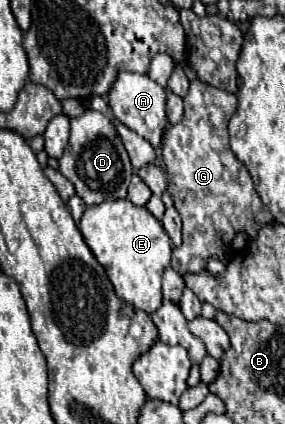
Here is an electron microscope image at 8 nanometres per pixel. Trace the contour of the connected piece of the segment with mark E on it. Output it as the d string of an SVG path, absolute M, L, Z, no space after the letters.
M106 200L102 204L86 208L82 220L80 220L80 232L88 244L88 248L94 252L96 260L104 266L116 294L130 306L144 310L146 314L156 312L162 306L162 274L170 266L172 246L166 230L162 228L162 222L156 220L146 208L134 206L130 200Z

